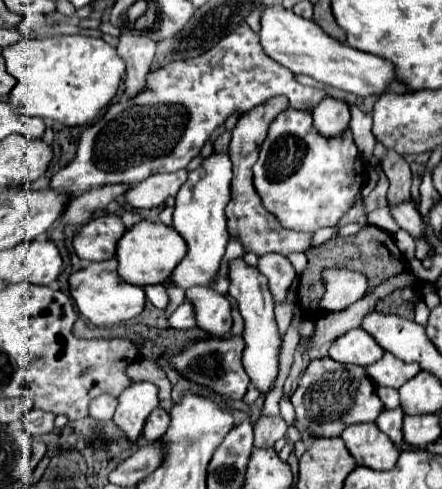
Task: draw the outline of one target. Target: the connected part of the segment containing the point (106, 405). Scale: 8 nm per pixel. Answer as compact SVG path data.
M98 395L90 401L90 417L94 419L112 419L116 411L116 399L112 395Z

